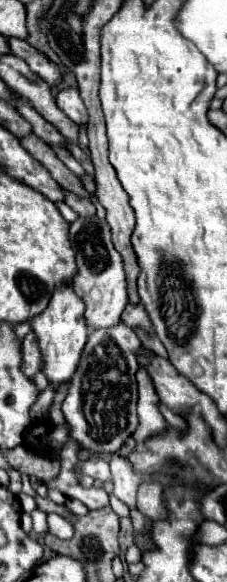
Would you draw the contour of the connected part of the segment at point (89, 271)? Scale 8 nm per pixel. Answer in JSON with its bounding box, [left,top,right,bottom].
[70,218,128,330]

